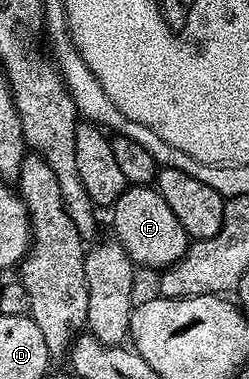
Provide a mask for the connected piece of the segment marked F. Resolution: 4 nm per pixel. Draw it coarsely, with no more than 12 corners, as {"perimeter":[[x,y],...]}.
{"perimeter":[[127,186],[113,239],[139,269],[165,270],[188,237],[157,187]]}

